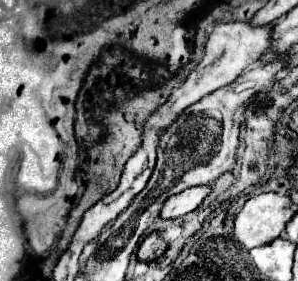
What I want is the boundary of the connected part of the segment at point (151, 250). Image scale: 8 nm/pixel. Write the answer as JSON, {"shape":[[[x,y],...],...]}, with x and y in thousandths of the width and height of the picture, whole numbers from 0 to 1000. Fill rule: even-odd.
{"shape":[[[517,822],[517,829],[503,829],[477,858],[477,879],[463,886],[463,922],[470,929],[517,929],[537,907],[550,907],[557,886],[564,886],[564,865],[544,851],[544,829],[537,822]]]}

